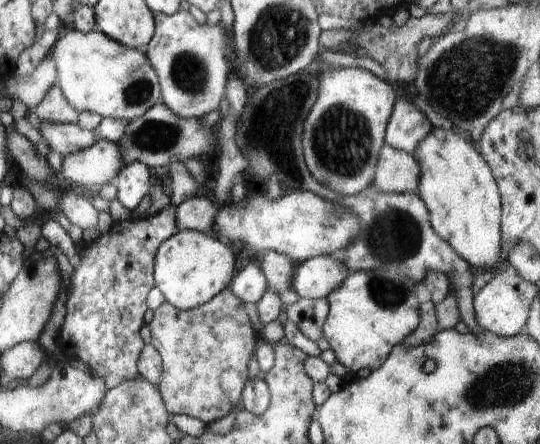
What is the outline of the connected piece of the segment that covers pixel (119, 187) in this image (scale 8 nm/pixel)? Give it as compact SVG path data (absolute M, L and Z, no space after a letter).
M137 161L124 164L114 181L118 202L126 210L134 211L140 206L150 189L149 168Z

